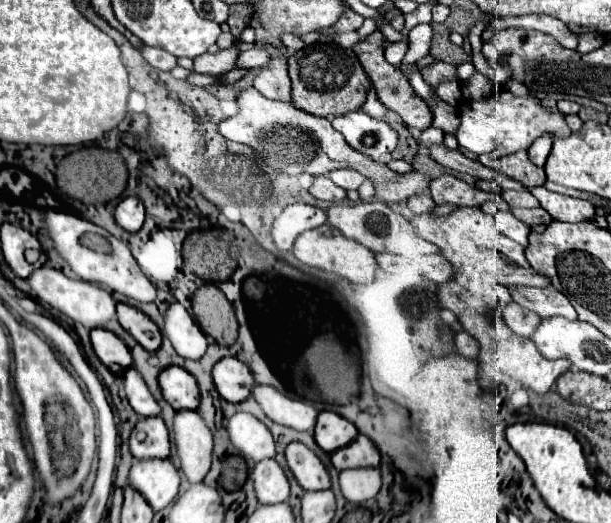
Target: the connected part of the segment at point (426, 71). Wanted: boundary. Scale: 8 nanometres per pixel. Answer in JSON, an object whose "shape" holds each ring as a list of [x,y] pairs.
{"shape":[[[435,62],[431,66],[425,66],[421,70],[421,76],[427,84],[431,84],[433,88],[437,88],[439,84],[443,82],[449,82],[449,80],[459,80],[457,76],[457,66],[455,64],[447,64],[447,62]]]}

